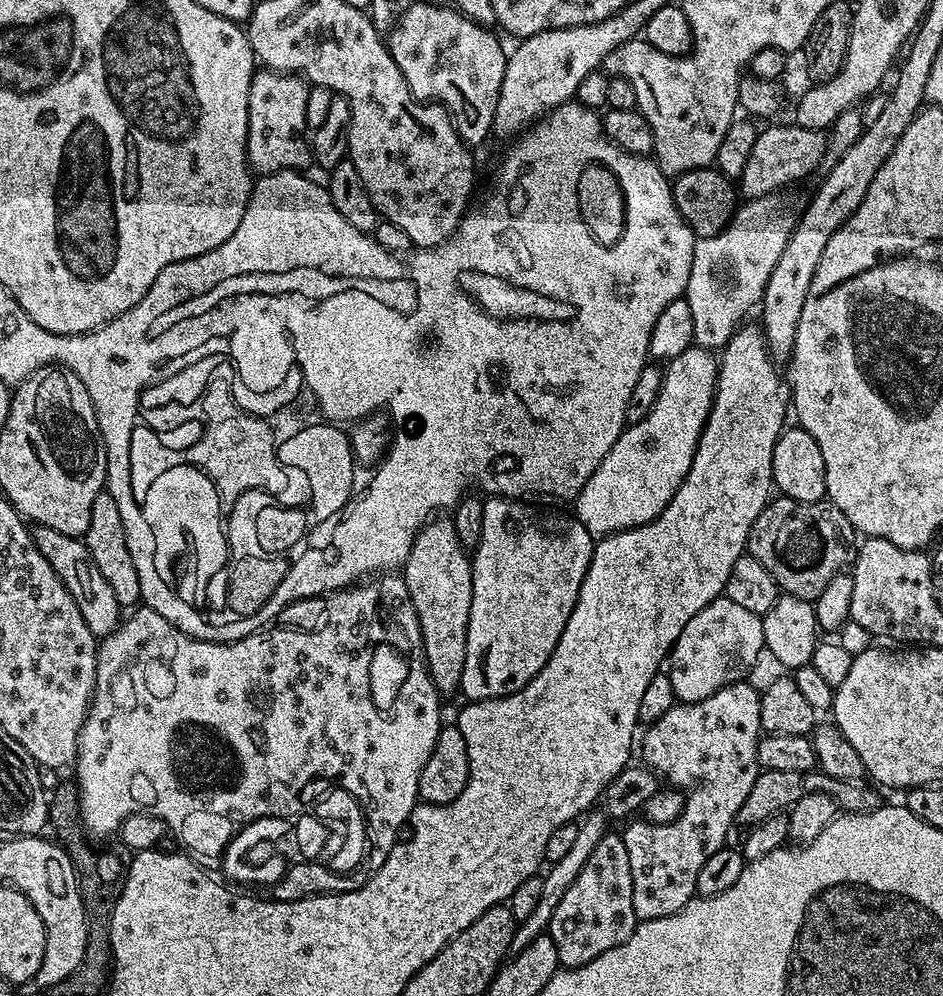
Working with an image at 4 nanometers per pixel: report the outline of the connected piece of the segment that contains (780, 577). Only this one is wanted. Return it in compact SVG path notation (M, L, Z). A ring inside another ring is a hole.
M777 495L758 514L746 548L766 566L781 593L815 602L818 594L826 590L826 582L849 567L854 552L852 536L854 529L846 514L827 499L798 502L789 496Z

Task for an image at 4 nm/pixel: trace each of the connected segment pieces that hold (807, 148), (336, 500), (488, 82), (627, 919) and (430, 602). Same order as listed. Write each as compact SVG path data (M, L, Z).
M776 124L773 128L757 131L754 150L746 161L746 170L738 177L738 192L741 197L757 200L760 196L779 193L780 188L808 176L819 169L827 150L827 135L818 128L803 128L801 124Z
M309 422L302 430L288 433L274 451L280 460L286 462L291 471L299 474L308 483L310 516L319 522L335 516L353 499L352 479L356 476L358 464L353 457L349 433L332 422Z
M447 3L412 4L404 13L395 17L395 24L386 36L388 52L398 62L402 78L410 86L416 97L425 102L441 104L452 116L460 139L469 146L477 146L492 136L494 110L498 106L498 94L502 90L502 78L506 74L508 56L506 48L500 45L498 37L485 25L479 24L469 16L463 16Z
M609 830L604 833L602 842L594 846L594 854L586 858L586 866L582 866L578 878L570 885L570 890L562 894L562 902L554 910L554 918L550 918L547 935L551 936L558 950L558 958L565 968L577 968L591 960L597 960L598 954L615 952L626 938L630 938L638 921L634 914L634 882L630 878L630 858L626 855L626 842L619 831Z
M432 518L420 529L404 563L402 575L414 606L414 614L418 618L430 678L437 692L455 693L460 687L462 666L466 662L466 634L472 601L472 562L469 553L458 542L458 534L451 519Z

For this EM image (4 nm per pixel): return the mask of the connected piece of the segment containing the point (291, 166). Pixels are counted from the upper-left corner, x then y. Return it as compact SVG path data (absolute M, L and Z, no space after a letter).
M257 70L250 82L248 103L248 167L253 173L268 176L272 172L304 170L313 163L306 122L306 98L309 85L299 75Z

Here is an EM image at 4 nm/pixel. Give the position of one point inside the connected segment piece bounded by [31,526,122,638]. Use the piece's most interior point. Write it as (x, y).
(102, 613)

